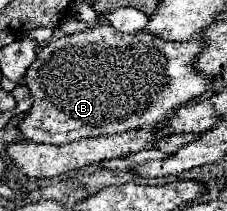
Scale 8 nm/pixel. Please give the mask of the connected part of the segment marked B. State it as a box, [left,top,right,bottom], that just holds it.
[17,24,211,144]

